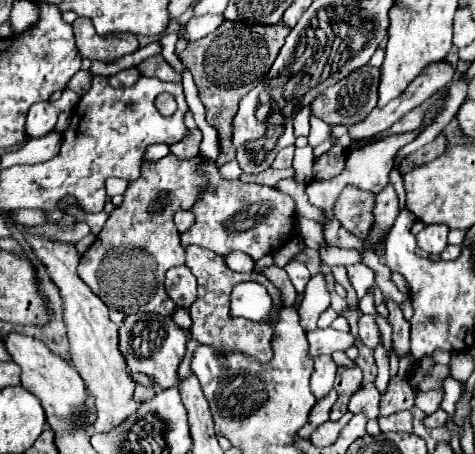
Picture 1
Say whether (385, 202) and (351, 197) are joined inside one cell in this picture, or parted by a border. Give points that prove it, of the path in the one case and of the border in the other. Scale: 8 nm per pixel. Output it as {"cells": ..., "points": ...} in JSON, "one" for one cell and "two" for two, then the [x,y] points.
{"cells":"two","points":[[372,241],[371,235],[373,234],[373,227],[375,224],[373,209],[375,206],[376,195]]}

